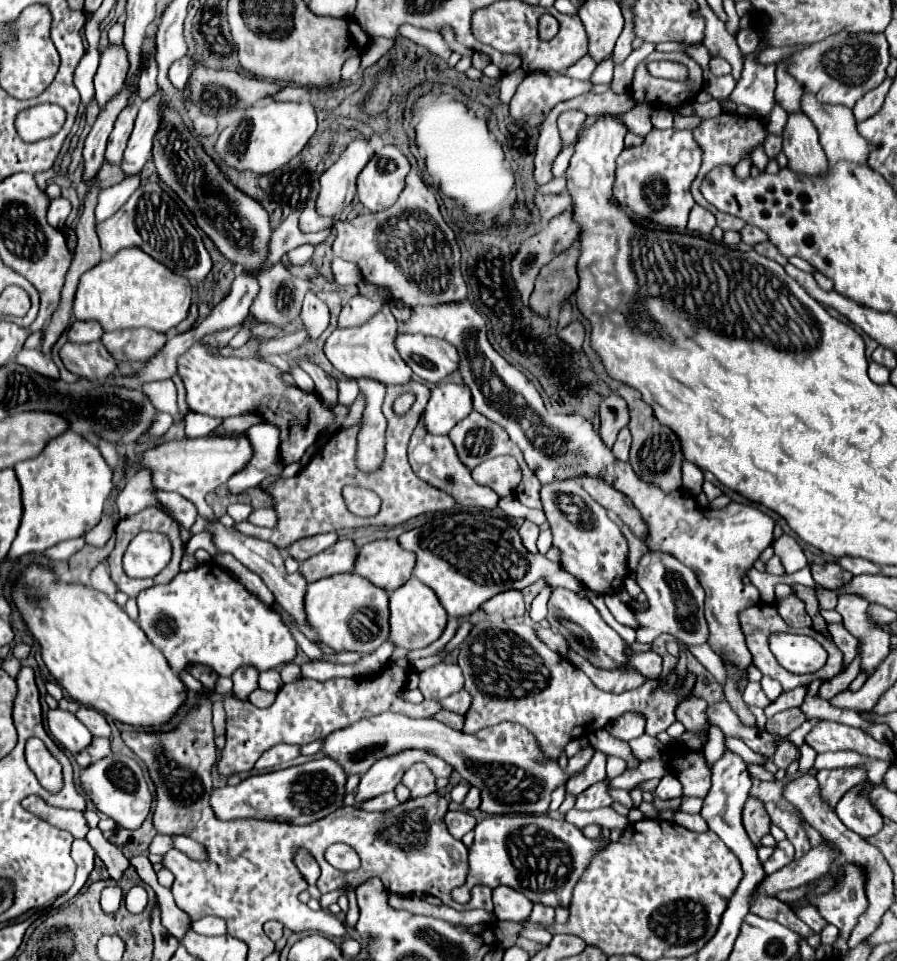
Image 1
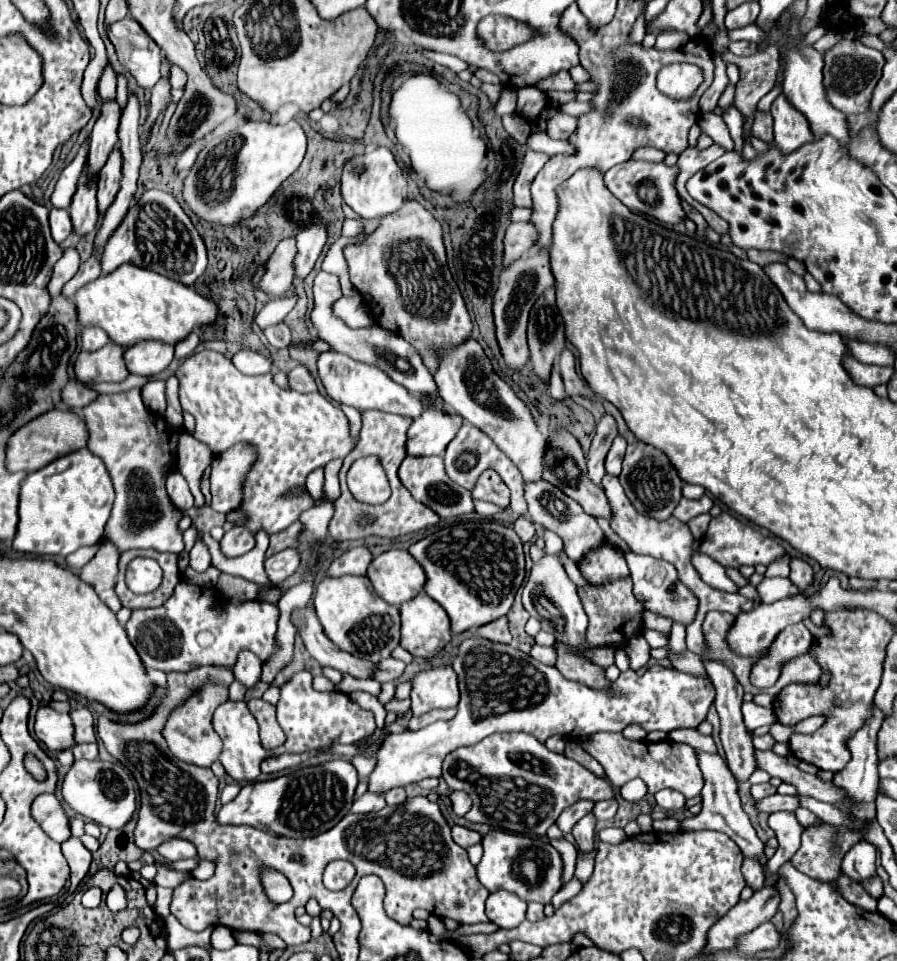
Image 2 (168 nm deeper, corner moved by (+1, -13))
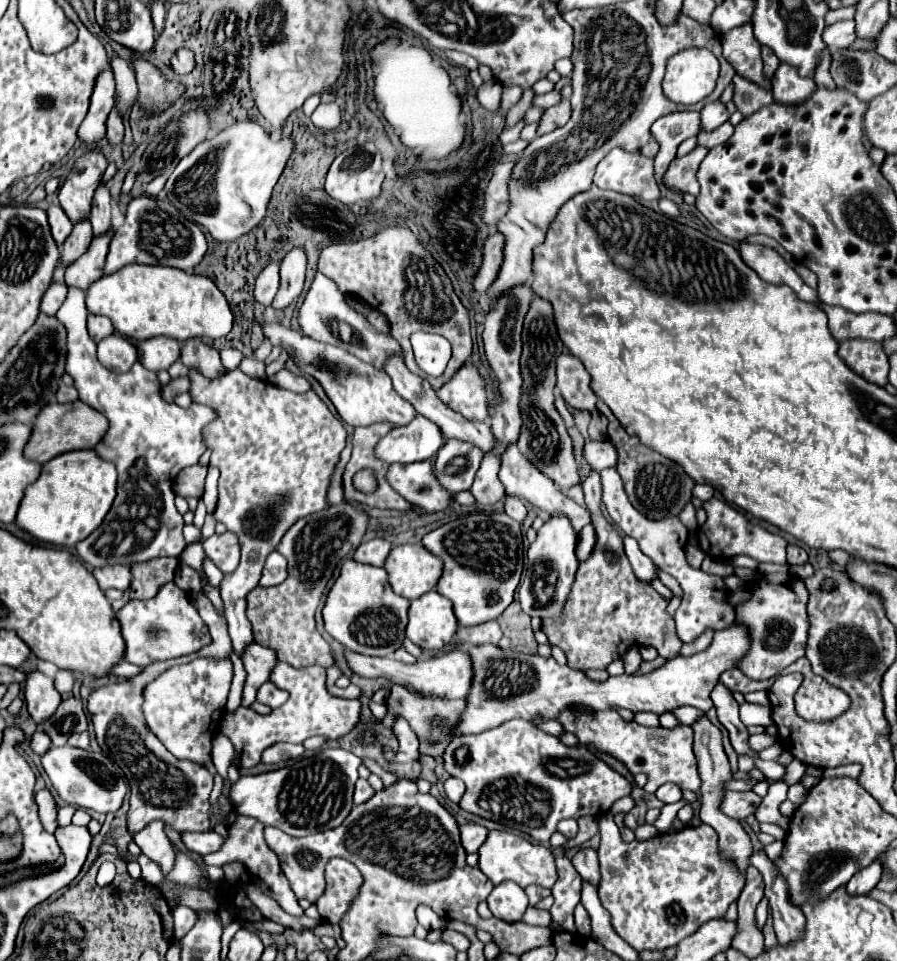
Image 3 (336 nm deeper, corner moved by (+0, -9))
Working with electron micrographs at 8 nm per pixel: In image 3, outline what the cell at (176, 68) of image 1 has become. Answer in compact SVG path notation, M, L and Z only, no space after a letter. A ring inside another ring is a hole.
M179 48L173 56L171 56L171 68L177 74L189 74L195 68L195 54L191 48Z

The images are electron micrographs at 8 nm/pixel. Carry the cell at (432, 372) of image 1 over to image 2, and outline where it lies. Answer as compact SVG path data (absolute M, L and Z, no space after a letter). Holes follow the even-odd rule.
M320 272L314 280L314 310L312 310L312 324L318 330L318 336L322 340L326 340L332 350L342 352L352 356L354 360L360 362L368 362L374 364L378 368L382 368L384 372L390 372L390 378L398 384L402 384L410 394L420 396L422 392L436 392L436 384L434 384L434 376L430 372L426 372L426 366L422 364L422 356L418 356L418 350L412 344L406 344L406 340L402 340L400 336L394 336L394 332L386 332L380 326L370 326L370 328L360 328L360 330L352 330L348 328L342 320L334 320L330 316L330 304L336 302L340 298L340 282L334 274L328 272Z

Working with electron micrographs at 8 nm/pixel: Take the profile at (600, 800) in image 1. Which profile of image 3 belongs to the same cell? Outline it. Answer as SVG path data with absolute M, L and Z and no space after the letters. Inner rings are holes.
M583 848L575 854L573 858L573 866L575 870L581 874L581 878L589 884L593 884L595 888L599 886L601 880L601 872L599 872L599 860L597 860L597 852L591 848Z

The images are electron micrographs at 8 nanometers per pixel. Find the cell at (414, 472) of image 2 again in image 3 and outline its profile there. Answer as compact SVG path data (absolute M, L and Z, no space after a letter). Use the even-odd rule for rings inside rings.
M429 460L415 464L391 464L387 482L407 502L421 506L427 512L445 510L453 498L453 494L445 490L435 478Z

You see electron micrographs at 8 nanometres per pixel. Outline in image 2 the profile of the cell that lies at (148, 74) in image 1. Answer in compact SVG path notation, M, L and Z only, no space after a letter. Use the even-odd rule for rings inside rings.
M126 16L108 28L108 38L116 48L120 64L130 72L142 90L150 90L160 80L162 52L140 24Z

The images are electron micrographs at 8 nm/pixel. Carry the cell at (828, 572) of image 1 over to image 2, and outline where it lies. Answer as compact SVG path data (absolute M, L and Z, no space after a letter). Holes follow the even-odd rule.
M792 558L790 562L790 580L800 588L800 590L806 590L812 582L814 582L814 572L812 568L804 562L804 560L798 560L798 558Z

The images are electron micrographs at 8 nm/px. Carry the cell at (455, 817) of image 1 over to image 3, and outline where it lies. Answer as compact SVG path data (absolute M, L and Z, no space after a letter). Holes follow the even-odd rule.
M465 824L465 826L459 826L459 830L461 830L463 848L469 854L477 852L481 848L481 844L485 842L485 838L487 838L487 828L479 826L479 824Z

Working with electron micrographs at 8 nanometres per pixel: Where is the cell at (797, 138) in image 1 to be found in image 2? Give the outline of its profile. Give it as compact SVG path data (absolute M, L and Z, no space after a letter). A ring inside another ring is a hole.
M780 94L770 110L774 118L774 140L782 154L796 152L802 144L814 140L814 134L806 122L806 118L788 104L784 94Z

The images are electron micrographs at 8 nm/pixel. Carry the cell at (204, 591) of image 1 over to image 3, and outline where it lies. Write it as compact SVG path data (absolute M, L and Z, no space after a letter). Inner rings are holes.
M173 582L165 584L151 600L129 600L115 616L121 624L121 634L125 640L123 660L137 666L147 666L159 660L191 654L211 642L207 626L189 602L189 596Z

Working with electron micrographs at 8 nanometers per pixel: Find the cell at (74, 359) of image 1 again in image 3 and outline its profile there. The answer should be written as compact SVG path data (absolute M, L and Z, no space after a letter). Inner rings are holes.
M111 334L103 338L97 344L97 356L105 368L115 372L129 372L129 368L137 362L135 346L121 334Z

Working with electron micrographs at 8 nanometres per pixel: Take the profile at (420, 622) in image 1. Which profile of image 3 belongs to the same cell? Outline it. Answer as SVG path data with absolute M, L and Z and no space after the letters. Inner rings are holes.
M431 590L415 598L409 608L407 638L423 650L441 650L453 638L457 618L453 604L439 592Z

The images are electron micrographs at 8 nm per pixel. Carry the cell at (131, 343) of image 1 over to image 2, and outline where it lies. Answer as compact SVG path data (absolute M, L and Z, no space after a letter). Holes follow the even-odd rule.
M144 340L124 350L124 362L130 374L138 376L154 376L168 368L174 358L174 346L158 342L158 340Z

